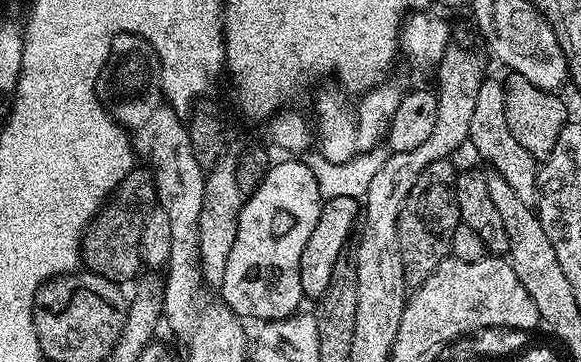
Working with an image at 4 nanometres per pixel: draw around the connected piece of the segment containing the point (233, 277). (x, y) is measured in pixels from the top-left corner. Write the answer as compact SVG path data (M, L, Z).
M298 158L286 159L290 160L282 160L274 165L271 163L258 189L242 201L236 242L232 242L232 254L228 254L228 270L224 270L220 285L220 300L223 304L238 304L238 300L242 300L242 296L234 296L234 292L298 292L300 254L304 254L308 234L312 234L312 229L320 218L324 197L320 194L309 163L301 164Z

